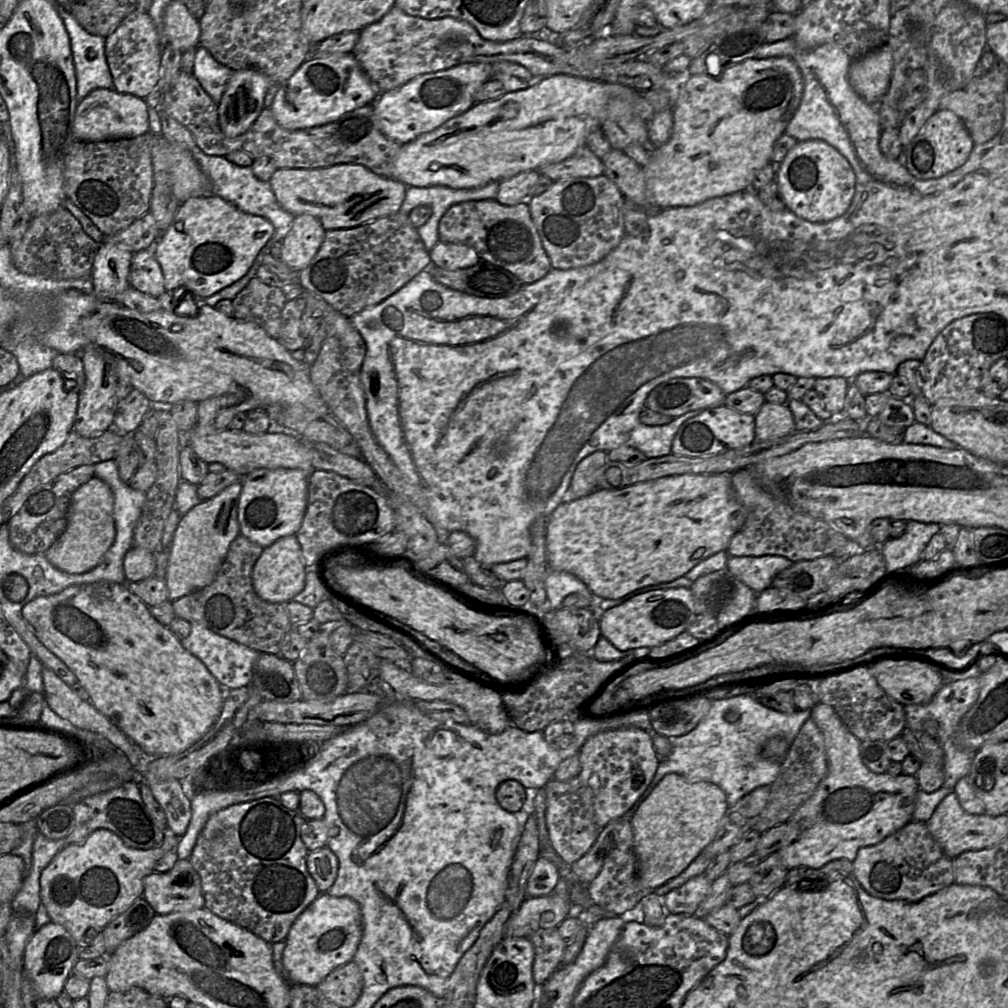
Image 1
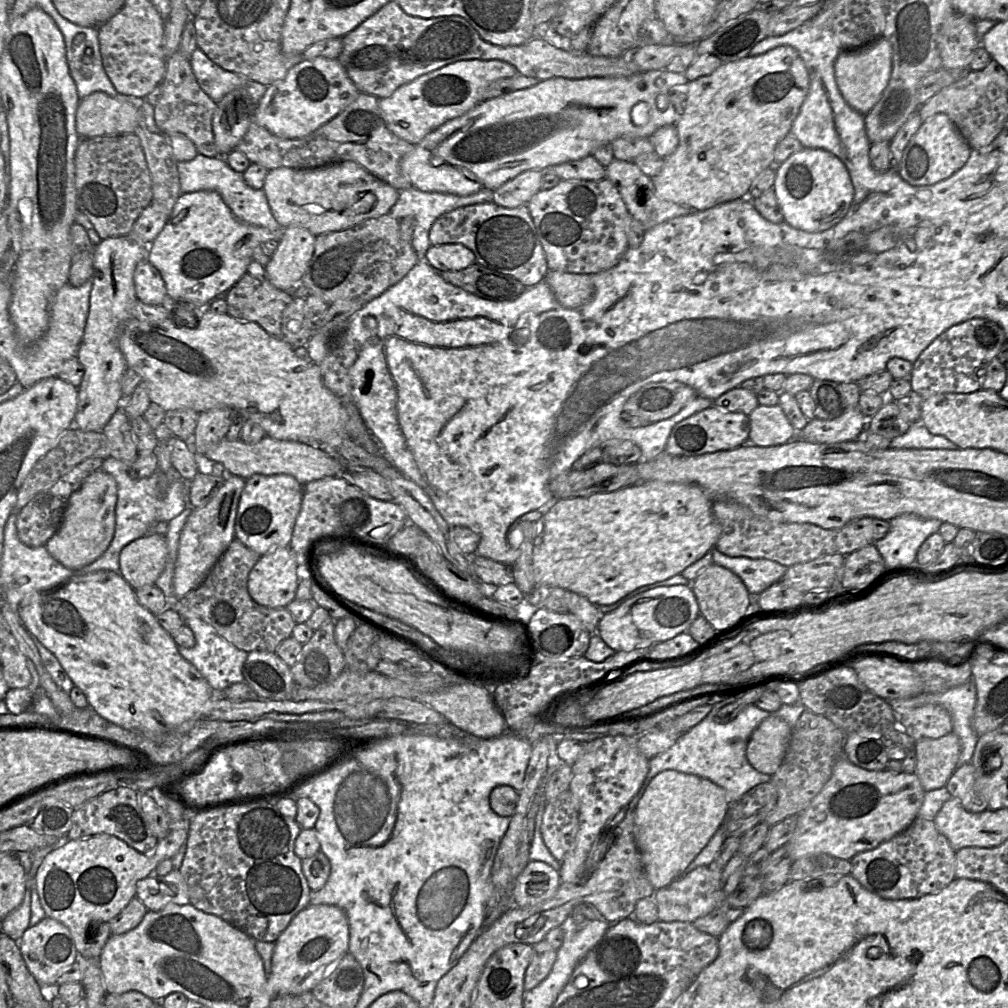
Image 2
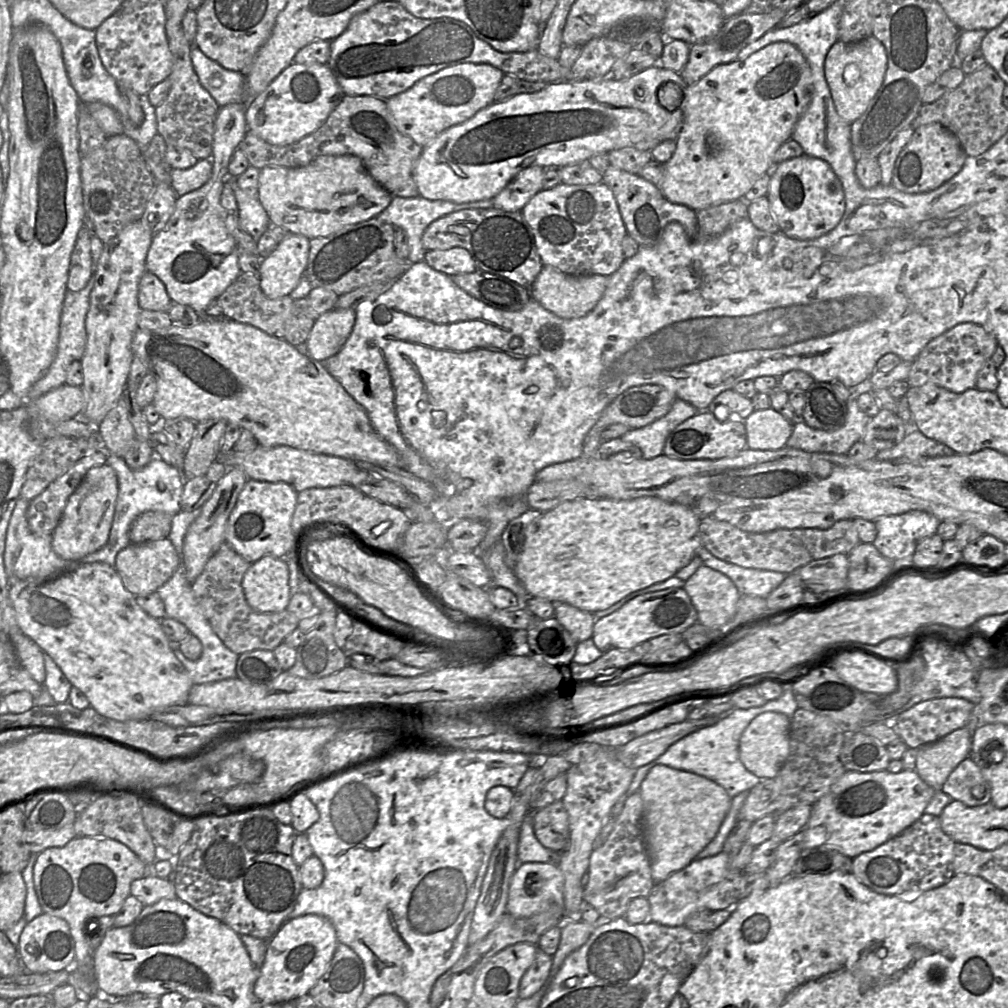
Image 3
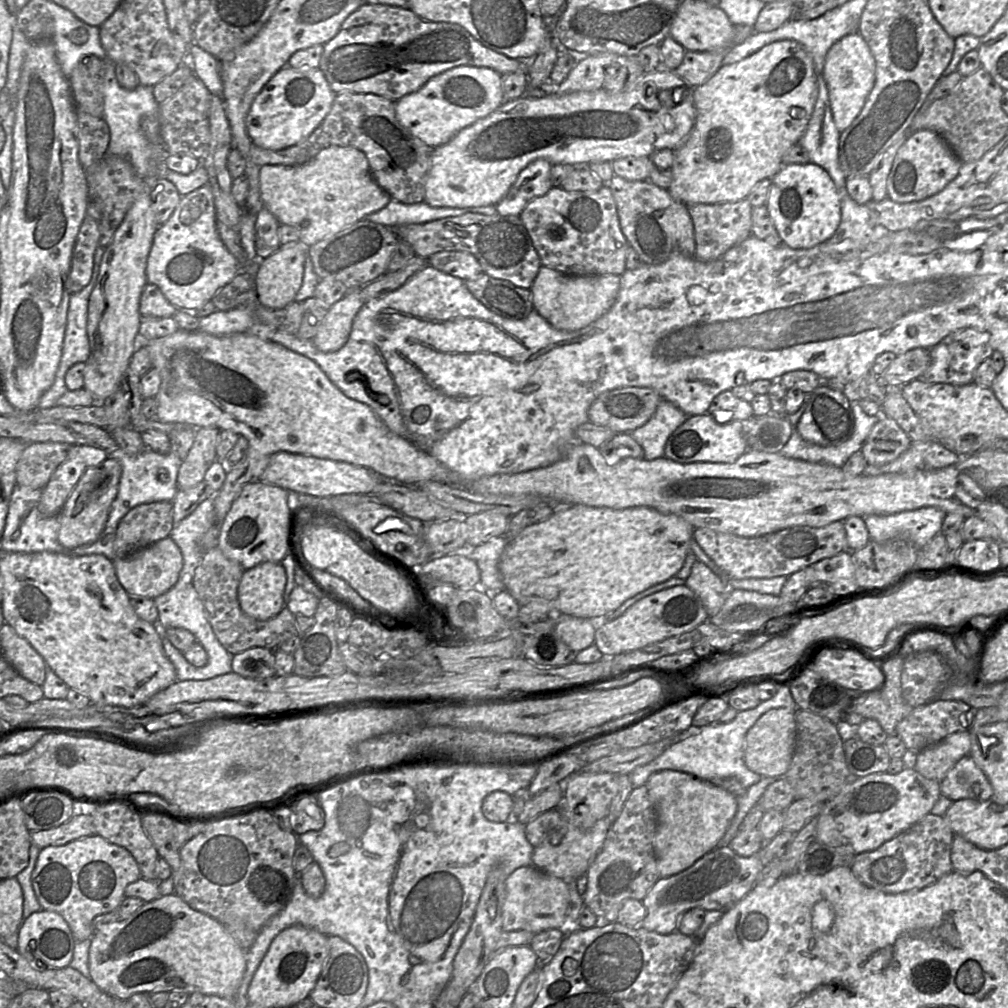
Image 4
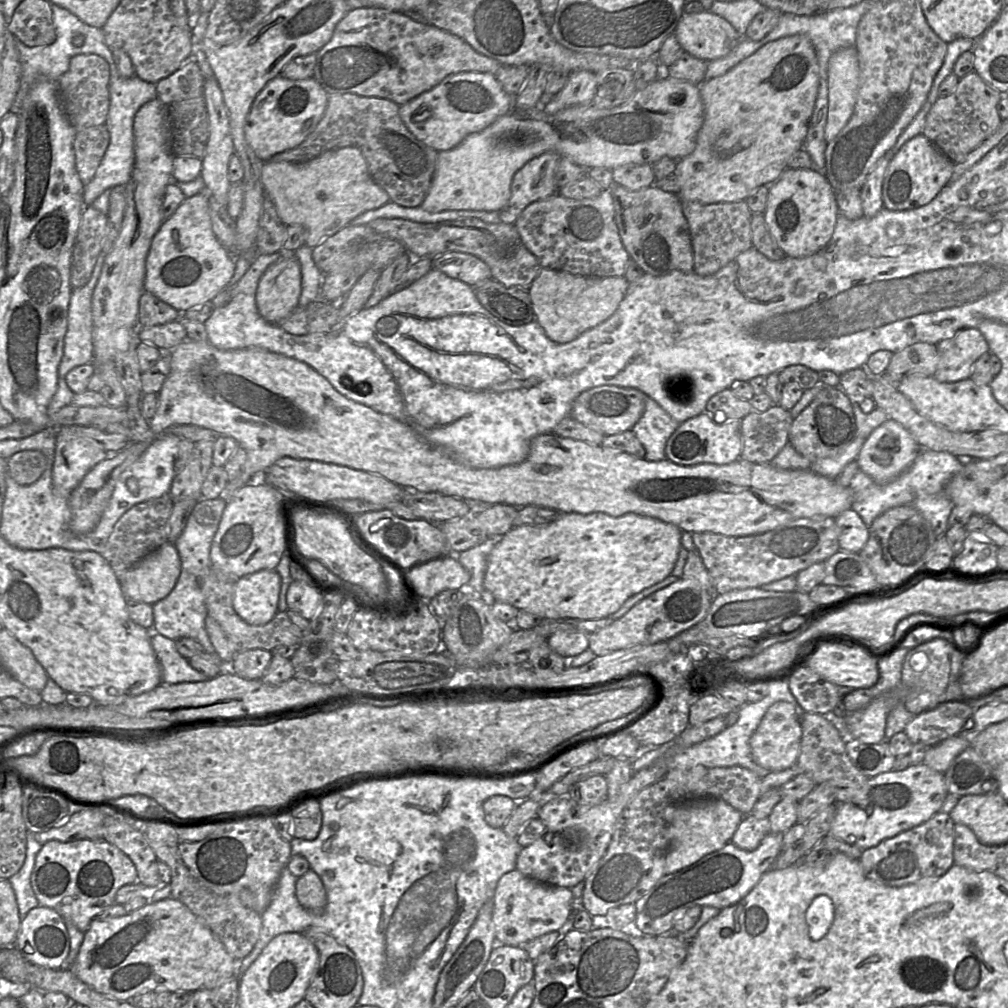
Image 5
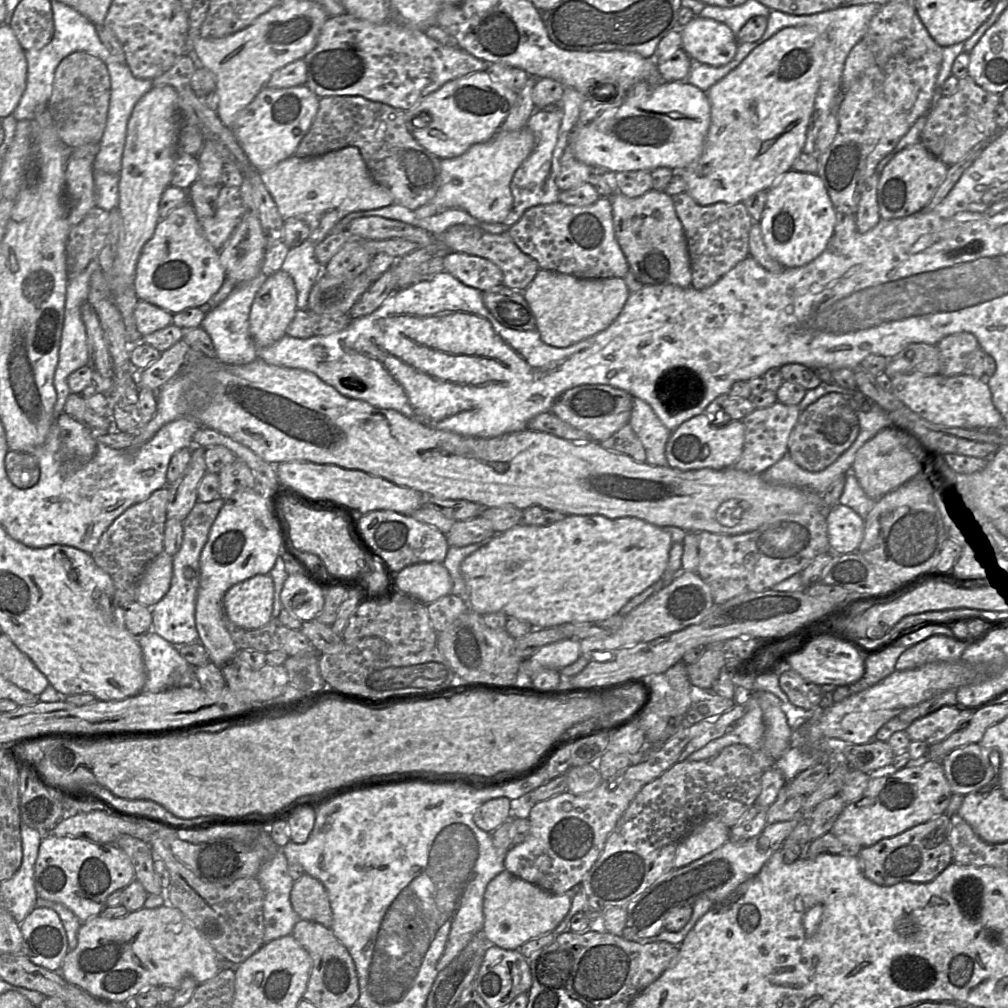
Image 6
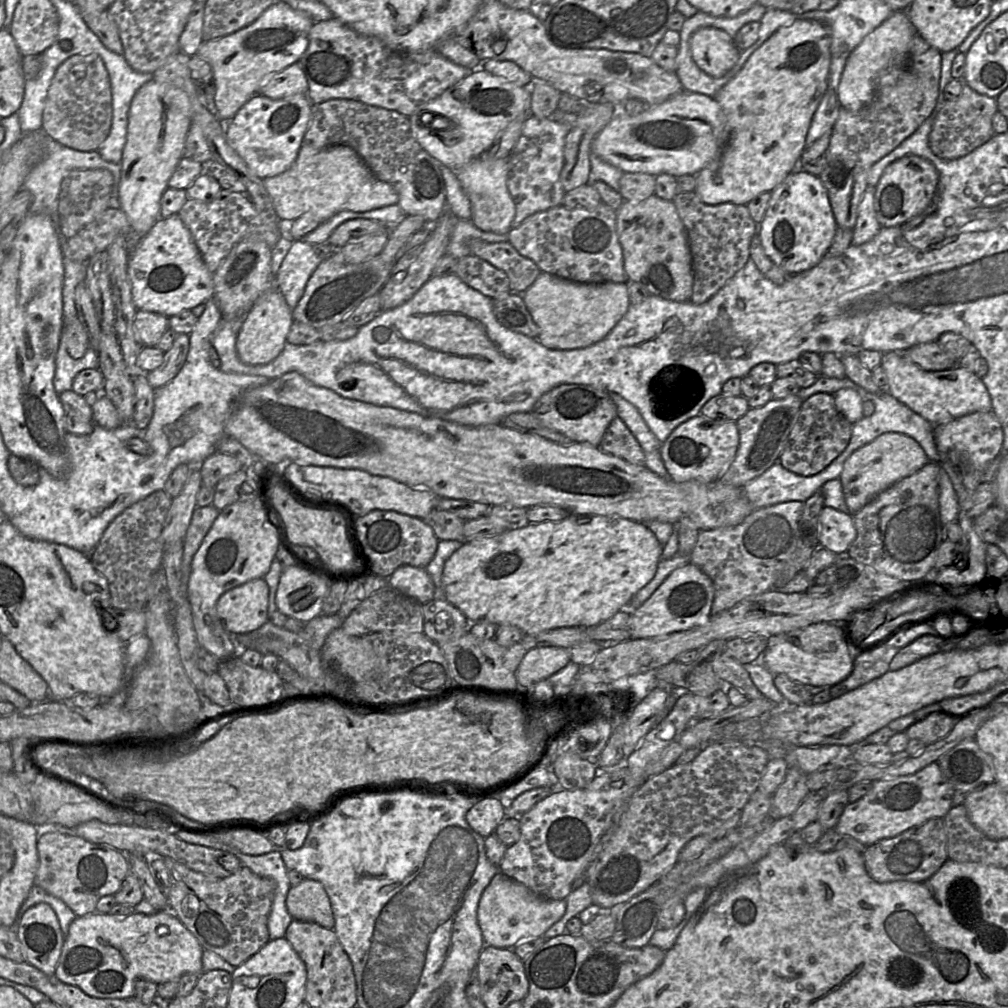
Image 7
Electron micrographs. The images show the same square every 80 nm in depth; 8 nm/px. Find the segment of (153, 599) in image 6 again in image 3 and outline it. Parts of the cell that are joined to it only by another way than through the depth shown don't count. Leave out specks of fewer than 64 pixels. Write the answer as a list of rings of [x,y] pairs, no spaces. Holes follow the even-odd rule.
[[[169,538],[147,541],[140,544],[129,544],[116,557],[117,570],[125,588],[134,596],[147,595],[156,592],[175,573],[180,563],[180,557]]]

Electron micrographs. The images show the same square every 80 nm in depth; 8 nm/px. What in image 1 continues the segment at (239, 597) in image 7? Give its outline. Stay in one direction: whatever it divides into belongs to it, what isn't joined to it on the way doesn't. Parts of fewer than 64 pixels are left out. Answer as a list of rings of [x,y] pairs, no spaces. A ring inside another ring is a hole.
[[[296,534],[280,537],[264,548],[252,571],[252,584],[260,598],[272,603],[287,603],[305,586],[305,560]]]

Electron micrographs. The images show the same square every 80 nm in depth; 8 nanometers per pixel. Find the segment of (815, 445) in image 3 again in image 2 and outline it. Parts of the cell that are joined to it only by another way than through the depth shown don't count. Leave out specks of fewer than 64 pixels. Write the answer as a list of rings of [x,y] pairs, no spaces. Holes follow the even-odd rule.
[[[847,407],[844,413],[833,420],[812,419],[797,436],[809,443],[834,444],[839,442],[854,441],[860,433],[867,428],[868,418],[860,411],[859,407]]]

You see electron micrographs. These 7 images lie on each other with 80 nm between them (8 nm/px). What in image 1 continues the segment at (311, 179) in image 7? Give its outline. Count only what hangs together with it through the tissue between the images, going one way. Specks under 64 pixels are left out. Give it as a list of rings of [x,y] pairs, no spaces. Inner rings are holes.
[[[351,163],[316,169],[279,168],[271,176],[269,183],[277,202],[284,210],[294,217],[302,214],[314,216],[326,231],[357,227],[399,212],[407,188],[394,178],[380,176],[361,164]]]

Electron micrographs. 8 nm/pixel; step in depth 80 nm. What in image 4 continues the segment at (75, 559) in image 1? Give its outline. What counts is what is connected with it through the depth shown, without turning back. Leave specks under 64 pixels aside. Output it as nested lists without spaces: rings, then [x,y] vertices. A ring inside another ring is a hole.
[[[107,458],[85,471],[60,512],[58,541],[64,548],[71,550],[91,544],[100,537],[117,496],[121,473],[121,464],[113,458]]]

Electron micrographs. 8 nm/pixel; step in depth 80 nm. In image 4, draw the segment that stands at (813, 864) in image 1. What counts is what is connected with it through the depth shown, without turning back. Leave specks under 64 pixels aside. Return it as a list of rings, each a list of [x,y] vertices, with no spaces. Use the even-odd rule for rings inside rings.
[[[904,768],[897,774],[876,772],[858,777],[852,783],[846,784],[835,797],[823,803],[817,816],[816,841],[829,846],[850,847],[855,854],[873,851],[931,812],[941,795],[940,783],[925,778],[915,768]]]

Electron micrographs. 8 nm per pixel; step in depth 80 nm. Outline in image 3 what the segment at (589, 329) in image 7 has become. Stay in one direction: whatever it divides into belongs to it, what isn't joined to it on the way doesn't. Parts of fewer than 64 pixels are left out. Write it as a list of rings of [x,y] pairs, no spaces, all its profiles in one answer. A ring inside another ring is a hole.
[[[543,266],[530,288],[531,298],[545,309],[564,319],[576,319],[590,313],[603,297],[608,276],[568,275],[551,266]]]

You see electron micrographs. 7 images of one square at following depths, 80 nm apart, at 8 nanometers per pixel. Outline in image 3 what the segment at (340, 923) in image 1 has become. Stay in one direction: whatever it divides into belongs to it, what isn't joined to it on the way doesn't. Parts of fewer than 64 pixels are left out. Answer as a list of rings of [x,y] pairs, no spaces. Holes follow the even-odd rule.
[[[307,914],[288,919],[268,941],[266,956],[253,989],[257,1002],[265,1004],[279,1003],[307,995],[327,970],[338,942],[333,924],[323,916]]]

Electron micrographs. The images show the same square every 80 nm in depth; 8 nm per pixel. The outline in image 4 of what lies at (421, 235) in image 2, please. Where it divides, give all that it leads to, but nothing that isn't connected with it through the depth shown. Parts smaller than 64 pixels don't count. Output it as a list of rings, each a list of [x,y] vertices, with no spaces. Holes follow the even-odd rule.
[[[391,199],[384,208],[369,214],[365,219],[376,224],[380,223],[389,228],[396,228],[401,225],[422,224],[442,218],[460,216],[465,213],[495,215],[498,212],[495,205],[448,208],[432,207],[424,201],[415,204],[404,204],[395,199]]]

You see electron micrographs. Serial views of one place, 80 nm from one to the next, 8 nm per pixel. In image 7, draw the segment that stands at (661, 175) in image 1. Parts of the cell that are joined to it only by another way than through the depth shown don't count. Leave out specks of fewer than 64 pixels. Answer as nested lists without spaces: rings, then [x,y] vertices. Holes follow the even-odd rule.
[[[796,20],[779,28],[748,58],[742,69],[714,96],[724,114],[724,143],[714,159],[696,175],[695,193],[705,204],[744,204],[762,192],[772,192],[794,171],[806,148],[812,118],[827,90],[831,33],[816,20]]]

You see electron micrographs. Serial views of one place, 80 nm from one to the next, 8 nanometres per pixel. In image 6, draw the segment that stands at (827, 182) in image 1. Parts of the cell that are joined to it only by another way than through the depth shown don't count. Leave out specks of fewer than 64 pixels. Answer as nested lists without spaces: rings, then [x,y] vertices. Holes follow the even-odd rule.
[[[791,169],[779,178],[767,194],[768,198],[759,225],[769,254],[787,268],[801,267],[812,262],[826,249],[834,235],[836,225],[836,208],[823,180],[817,173]]]

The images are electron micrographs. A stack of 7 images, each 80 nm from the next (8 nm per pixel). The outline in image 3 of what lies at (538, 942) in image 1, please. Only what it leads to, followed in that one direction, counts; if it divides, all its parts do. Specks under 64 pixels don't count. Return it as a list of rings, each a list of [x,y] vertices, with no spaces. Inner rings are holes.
[[[537,947],[532,965],[521,978],[518,990],[519,1000],[531,997],[544,985],[548,984],[551,976],[552,964],[553,956],[546,954]]]

